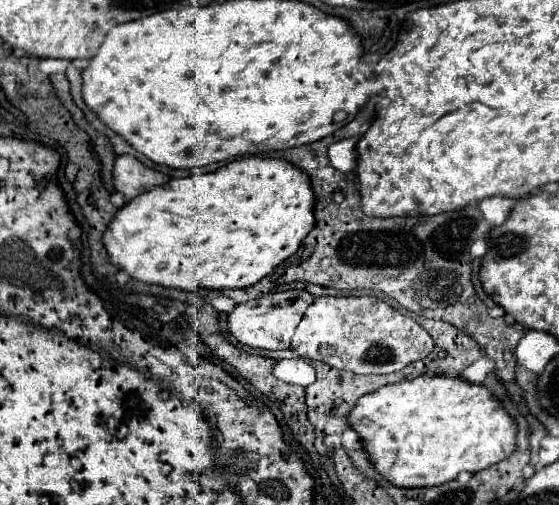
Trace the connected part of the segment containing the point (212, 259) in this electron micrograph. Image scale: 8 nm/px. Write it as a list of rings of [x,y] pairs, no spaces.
[[[239,158],[225,166],[221,166],[215,172],[199,174],[199,176],[185,176],[185,178],[171,178],[169,182],[155,186],[137,198],[129,200],[123,208],[117,210],[113,220],[107,224],[107,230],[103,234],[103,246],[107,250],[107,258],[113,266],[127,272],[133,280],[139,282],[161,282],[161,286],[181,286],[181,290],[233,290],[233,288],[247,288],[259,282],[263,276],[267,276],[277,264],[293,256],[305,238],[309,230],[313,228],[313,190],[309,190],[309,178],[301,174],[301,170],[293,170],[287,162],[281,160],[261,160],[261,158]]]

